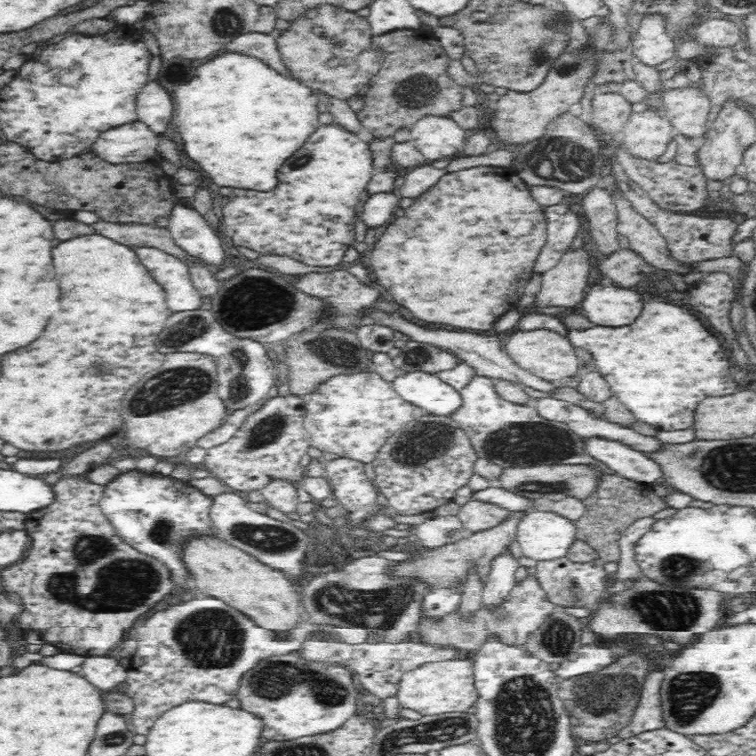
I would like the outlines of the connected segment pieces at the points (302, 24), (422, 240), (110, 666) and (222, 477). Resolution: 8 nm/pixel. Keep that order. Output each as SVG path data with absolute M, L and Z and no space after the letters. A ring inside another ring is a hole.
M324 5L292 23L291 27L277 38L277 47L293 78L298 79L312 90L326 93L326 96L344 99L351 96L358 97L358 92L366 88L366 80L370 80L370 76L378 72L378 60L382 60L382 57L370 48L372 36L366 18L363 19L356 13L340 9L340 7Z
M479 166L476 168L468 168L468 170L459 170L458 172L446 173L436 186L427 190L424 194L418 196L416 204L412 204L410 208L406 208L406 214L402 218L396 218L390 226L386 226L386 230L380 230L377 240L370 248L370 273L375 279L378 286L384 286L384 290L388 290L388 294L392 296L392 300L400 304L404 310L408 310L408 314L418 322L418 324L426 324L426 326L442 326L442 328L458 328L459 330L488 330L494 329L494 324L502 314L506 314L508 310L515 308L515 304L525 294L525 285L528 278L534 274L534 264L540 248L546 242L546 217L544 217L543 207L532 202L528 190L522 182L512 182L510 176L506 176L508 170L504 167L492 168L492 166Z
M86 657L81 666L82 670L78 674L84 676L100 692L116 690L118 684L126 680L127 669L122 667L114 657Z
M292 392L266 400L256 412L246 414L234 436L207 450L201 467L232 491L260 491L271 481L284 481L295 487L300 502L311 502L310 494L302 486L306 468L300 464L312 445L304 426L305 405L304 398Z

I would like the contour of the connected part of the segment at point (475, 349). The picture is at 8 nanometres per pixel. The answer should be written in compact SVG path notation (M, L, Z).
M378 310L374 314L375 323L384 325L385 327L392 328L393 331L399 331L406 336L409 336L410 340L418 343L428 343L440 348L446 349L448 352L454 354L454 356L464 360L466 364L469 364L474 368L478 377L498 378L500 380L510 381L514 383L520 383L524 386L530 386L533 389L546 393L556 388L556 384L546 382L538 376L532 374L524 368L520 368L516 362L514 362L502 349L500 349L501 342L496 334L492 335L478 335L475 333L468 334L468 332L447 332L447 330L426 330L406 322L400 318L400 313L395 313L391 317Z

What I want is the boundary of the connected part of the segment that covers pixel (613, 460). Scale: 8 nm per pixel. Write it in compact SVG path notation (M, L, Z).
M593 438L585 442L585 450L616 475L634 482L651 487L664 477L662 467L654 459L622 443Z

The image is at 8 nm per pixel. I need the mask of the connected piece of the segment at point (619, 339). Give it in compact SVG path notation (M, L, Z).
M654 298L645 302L642 316L632 326L611 328L594 326L588 330L570 328L566 317L559 322L565 329L564 336L575 347L582 347L593 355L597 371L610 385L613 397L624 405L640 422L650 424L658 431L692 429L695 425L698 404L708 396L725 396L737 393L737 382L730 374L734 363L722 350L720 342L710 334L701 322L683 306L668 299Z

